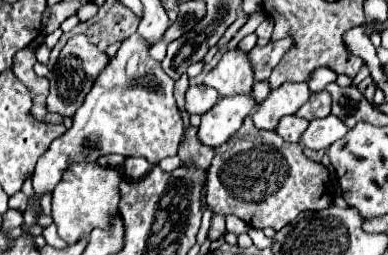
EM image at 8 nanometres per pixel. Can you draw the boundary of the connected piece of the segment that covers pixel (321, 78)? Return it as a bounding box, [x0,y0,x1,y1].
[307,68,337,92]

